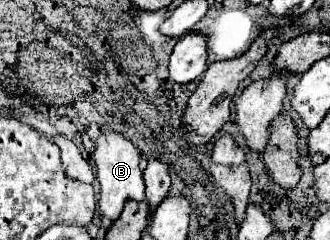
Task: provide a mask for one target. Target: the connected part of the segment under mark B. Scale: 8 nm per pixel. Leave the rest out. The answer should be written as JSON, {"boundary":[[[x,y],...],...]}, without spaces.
{"boundary":[[[105,133],[97,139],[97,147],[93,151],[93,159],[97,165],[97,179],[101,183],[101,197],[99,197],[99,213],[115,221],[127,199],[145,199],[145,183],[143,183],[143,161],[139,149],[121,133]]]}

